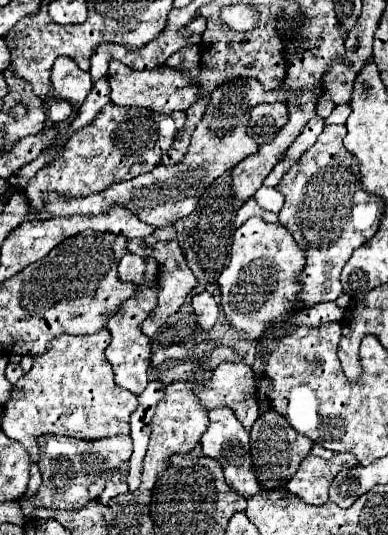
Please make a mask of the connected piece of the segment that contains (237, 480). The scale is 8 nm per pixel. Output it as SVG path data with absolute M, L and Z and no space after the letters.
M216 407L210 411L210 425L206 429L206 433L200 439L202 451L204 455L220 461L222 469L224 469L224 477L226 483L242 497L252 497L256 493L264 493L268 491L264 485L258 483L258 477L252 469L252 459L250 459L250 437L248 431L240 425L240 421L236 419L236 415L228 409L228 407Z

